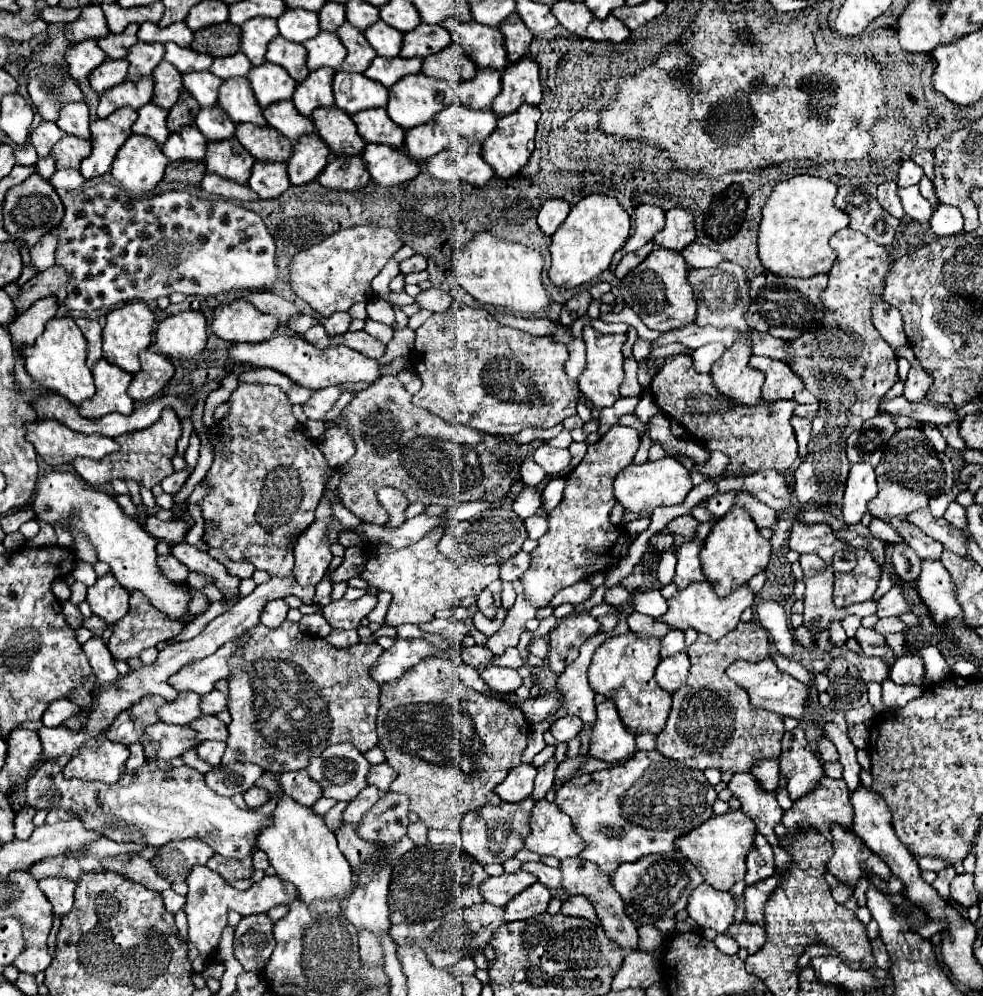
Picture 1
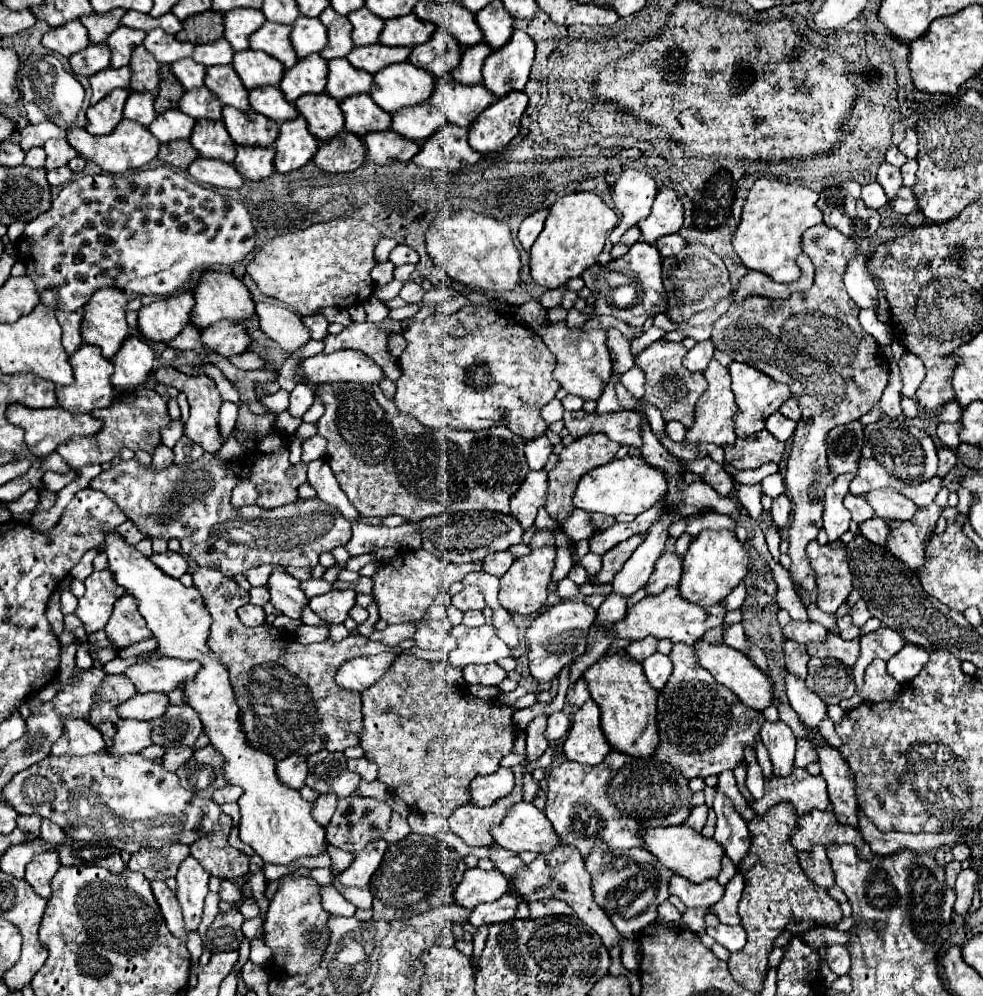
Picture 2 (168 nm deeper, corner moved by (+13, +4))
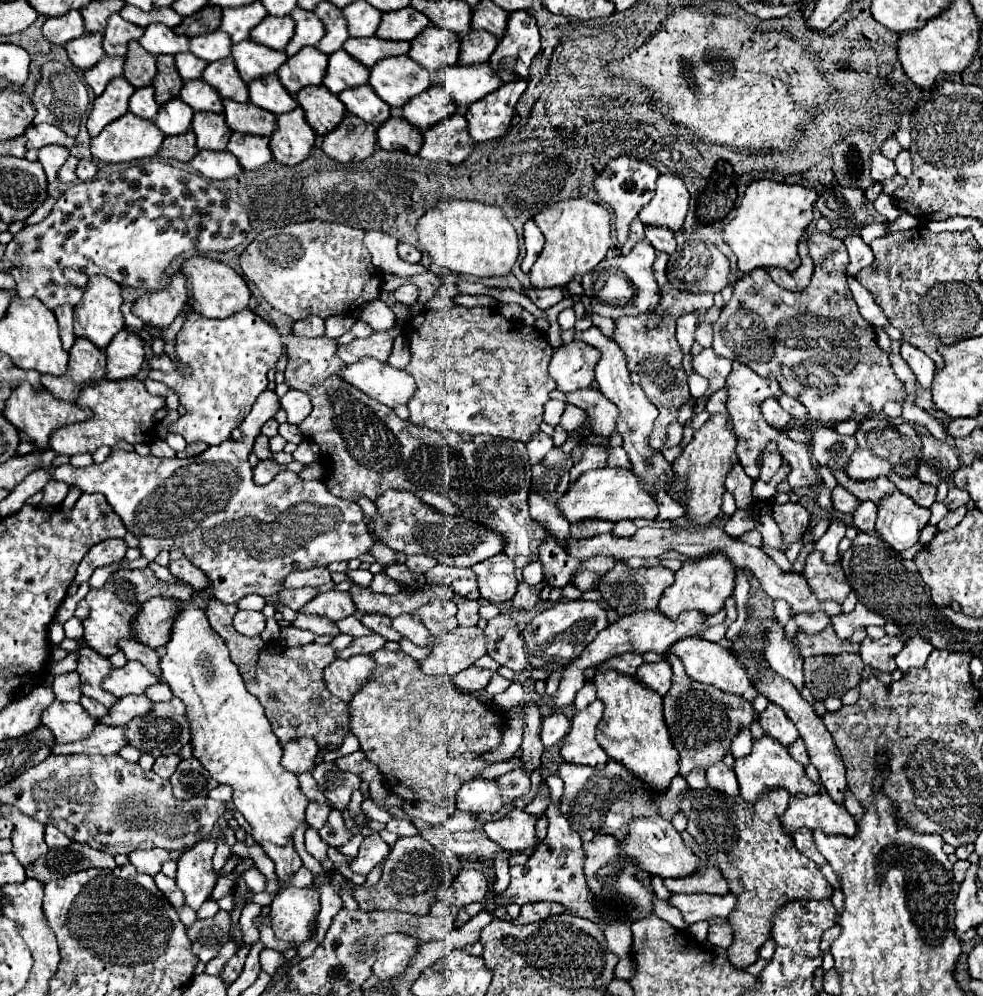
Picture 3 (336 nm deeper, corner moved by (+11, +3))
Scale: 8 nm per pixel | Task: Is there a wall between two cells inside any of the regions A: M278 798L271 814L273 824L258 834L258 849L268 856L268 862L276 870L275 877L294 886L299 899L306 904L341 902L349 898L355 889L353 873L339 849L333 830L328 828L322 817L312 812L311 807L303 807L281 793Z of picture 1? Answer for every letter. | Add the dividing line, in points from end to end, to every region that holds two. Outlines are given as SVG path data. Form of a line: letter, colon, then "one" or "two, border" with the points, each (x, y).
A: one

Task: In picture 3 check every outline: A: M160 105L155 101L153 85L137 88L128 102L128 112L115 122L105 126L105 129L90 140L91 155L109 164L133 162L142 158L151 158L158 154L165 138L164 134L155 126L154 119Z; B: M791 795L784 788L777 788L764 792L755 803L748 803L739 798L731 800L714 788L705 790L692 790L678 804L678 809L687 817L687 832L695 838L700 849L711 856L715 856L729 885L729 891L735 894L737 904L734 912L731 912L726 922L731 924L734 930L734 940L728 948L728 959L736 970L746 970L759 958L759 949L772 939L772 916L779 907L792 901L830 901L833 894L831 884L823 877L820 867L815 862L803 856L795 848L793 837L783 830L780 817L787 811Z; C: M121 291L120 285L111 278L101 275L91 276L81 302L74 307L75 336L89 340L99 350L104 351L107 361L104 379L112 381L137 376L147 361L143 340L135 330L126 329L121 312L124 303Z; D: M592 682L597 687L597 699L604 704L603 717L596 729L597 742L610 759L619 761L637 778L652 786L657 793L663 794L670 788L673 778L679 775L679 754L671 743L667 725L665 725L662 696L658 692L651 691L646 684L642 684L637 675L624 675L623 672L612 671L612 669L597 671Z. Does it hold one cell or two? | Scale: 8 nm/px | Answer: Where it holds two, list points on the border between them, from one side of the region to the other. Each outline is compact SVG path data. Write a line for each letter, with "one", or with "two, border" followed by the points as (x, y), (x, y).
A: two, border (128, 111), (141, 117), (153, 121)
B: one
C: two, border (125, 329), (121, 329), (110, 340), (104, 351)
D: one

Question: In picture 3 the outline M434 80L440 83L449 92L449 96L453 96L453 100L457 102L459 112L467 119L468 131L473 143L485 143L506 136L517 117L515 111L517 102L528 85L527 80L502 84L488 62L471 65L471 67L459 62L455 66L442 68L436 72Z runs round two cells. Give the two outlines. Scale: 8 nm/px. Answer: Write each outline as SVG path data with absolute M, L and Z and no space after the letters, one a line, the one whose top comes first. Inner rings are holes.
M459 62L436 72L434 80L449 92L449 96L453 96L461 115L467 113L470 104L502 86L499 76L493 72L488 62L471 67Z
M527 80L502 84L495 92L470 104L464 116L473 143L485 143L506 136L517 117L515 108L527 85Z

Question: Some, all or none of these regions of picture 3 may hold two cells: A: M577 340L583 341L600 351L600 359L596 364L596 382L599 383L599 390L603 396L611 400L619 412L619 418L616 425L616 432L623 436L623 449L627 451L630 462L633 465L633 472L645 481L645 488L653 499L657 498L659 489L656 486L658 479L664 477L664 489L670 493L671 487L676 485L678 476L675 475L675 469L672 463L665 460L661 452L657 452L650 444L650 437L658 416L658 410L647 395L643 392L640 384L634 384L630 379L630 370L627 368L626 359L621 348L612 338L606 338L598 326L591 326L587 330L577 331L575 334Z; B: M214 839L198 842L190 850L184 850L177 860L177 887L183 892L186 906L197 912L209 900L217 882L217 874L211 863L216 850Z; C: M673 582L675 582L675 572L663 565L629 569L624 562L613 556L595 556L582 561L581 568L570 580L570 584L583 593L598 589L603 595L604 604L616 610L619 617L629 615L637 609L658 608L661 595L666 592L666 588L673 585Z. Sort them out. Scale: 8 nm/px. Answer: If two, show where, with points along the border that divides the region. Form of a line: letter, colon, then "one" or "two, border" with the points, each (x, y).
A: one
B: one
C: two, border (620, 561), (601, 579), (598, 589)

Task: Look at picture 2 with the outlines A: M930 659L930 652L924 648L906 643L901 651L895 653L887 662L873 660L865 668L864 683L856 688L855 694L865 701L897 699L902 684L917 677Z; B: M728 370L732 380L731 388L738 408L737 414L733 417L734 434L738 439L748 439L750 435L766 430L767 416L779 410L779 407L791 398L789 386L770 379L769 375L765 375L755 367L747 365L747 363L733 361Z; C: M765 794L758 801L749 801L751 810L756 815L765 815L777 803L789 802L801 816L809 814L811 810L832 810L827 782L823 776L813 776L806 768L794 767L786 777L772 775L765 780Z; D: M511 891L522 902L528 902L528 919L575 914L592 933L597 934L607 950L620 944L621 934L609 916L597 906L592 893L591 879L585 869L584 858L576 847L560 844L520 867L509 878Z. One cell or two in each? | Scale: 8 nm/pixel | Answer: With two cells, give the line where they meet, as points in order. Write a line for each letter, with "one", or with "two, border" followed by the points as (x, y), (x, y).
A: two, border (886, 662), (886, 670), (901, 684)
B: one
C: one
D: two, border (528, 902), (544, 897), (559, 898), (574, 913)

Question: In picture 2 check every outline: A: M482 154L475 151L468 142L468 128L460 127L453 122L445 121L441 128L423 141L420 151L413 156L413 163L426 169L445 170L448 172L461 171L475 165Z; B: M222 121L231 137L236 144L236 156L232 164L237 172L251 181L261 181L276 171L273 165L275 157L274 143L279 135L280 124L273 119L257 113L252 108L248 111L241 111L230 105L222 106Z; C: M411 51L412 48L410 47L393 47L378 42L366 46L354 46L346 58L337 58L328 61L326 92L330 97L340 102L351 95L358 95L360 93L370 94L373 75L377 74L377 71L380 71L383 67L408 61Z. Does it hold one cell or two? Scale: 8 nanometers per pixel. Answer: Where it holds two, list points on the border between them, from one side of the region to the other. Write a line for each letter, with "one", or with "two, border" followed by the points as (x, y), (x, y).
A: one
B: two, border (236, 145), (255, 146), (273, 146)
C: two, border (346, 57), (356, 68), (369, 72), (372, 75)

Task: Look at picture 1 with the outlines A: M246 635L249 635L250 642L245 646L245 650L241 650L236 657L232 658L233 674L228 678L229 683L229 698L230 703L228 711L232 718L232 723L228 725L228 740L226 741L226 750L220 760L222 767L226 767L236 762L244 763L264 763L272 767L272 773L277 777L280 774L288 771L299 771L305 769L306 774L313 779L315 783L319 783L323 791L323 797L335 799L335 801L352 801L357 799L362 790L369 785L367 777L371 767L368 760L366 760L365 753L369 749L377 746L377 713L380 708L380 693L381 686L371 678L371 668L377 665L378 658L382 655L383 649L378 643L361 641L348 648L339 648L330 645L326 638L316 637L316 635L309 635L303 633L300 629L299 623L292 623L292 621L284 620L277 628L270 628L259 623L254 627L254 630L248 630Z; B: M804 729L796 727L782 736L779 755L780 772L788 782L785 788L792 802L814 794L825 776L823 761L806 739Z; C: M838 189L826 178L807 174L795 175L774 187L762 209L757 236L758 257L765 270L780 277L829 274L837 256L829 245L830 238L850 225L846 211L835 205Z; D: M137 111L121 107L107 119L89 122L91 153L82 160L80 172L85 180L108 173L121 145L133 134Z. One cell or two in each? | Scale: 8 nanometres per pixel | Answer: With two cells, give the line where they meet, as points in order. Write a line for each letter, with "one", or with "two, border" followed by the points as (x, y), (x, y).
A: two, border (364, 754), (349, 740), (337, 742), (314, 755), (306, 763), (305, 768)
B: one
C: one
D: one

